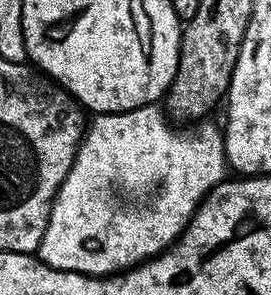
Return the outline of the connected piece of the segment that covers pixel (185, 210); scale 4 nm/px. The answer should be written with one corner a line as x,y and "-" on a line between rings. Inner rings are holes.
157,105
134,111
94,114
88,120
85,135
71,165
71,173
67,173
59,193
53,199
53,208
39,248
41,262
54,267
56,271
108,277
135,267
146,259
155,259
167,250
184,233
185,226
209,191
227,179
225,137
218,124
216,127
209,122
198,122
190,126
193,127
190,131
176,131
166,112
-
156,187
161,187
157,199
151,200
149,207
141,207
138,211
133,207
121,207
117,200
116,191
141,199

